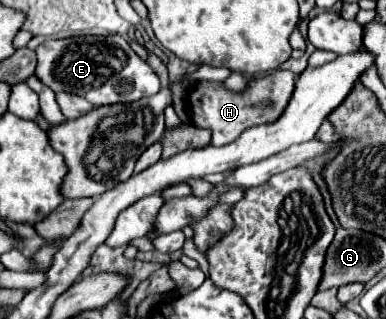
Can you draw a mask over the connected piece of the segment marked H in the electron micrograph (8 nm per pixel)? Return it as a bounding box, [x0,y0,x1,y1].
[189,70,295,146]

